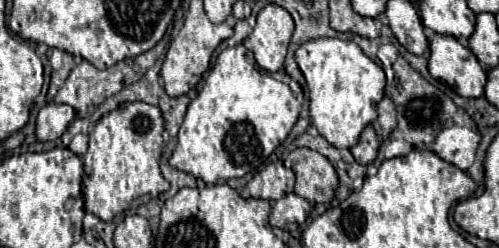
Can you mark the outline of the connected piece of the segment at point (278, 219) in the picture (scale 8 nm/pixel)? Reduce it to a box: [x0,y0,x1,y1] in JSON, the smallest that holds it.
[269,194,311,228]

